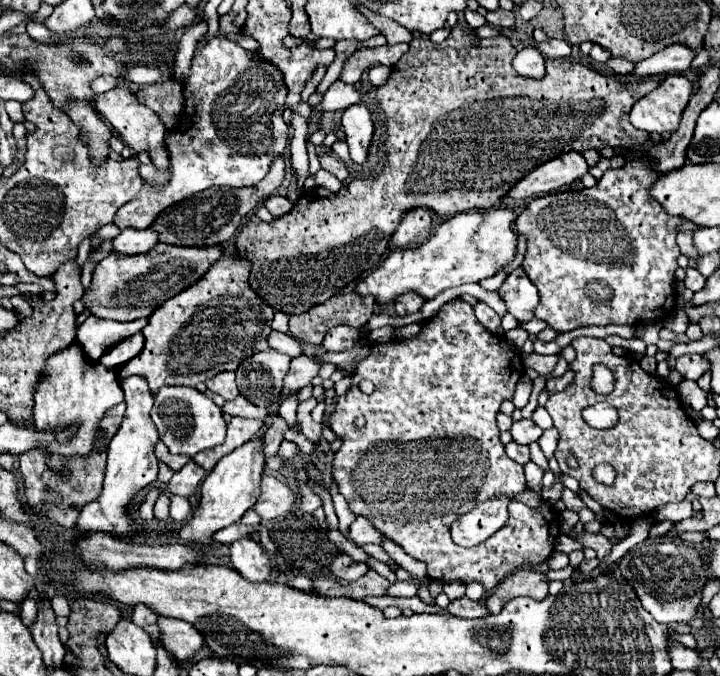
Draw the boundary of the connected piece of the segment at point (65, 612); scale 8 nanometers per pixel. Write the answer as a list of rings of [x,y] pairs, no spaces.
[[[60,593],[52,598],[51,607],[56,613],[56,616],[68,616],[71,611],[67,598]]]

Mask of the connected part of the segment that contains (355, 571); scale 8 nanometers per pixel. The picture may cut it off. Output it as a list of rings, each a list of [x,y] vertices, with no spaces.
[[[340,553],[334,561],[332,561],[332,573],[340,579],[346,579],[346,581],[356,581],[358,577],[366,575],[366,571],[370,569],[366,563],[356,563],[350,555],[346,553]]]

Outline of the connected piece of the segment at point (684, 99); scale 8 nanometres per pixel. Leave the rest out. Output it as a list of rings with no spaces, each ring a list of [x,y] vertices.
[[[670,73],[662,83],[634,103],[630,121],[646,133],[676,131],[692,95],[692,83],[682,73]]]

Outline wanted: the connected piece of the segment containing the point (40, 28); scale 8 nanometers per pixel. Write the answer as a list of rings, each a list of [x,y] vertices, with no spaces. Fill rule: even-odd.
[[[32,21],[27,25],[27,33],[38,41],[50,41],[50,37],[54,34],[44,24]]]

